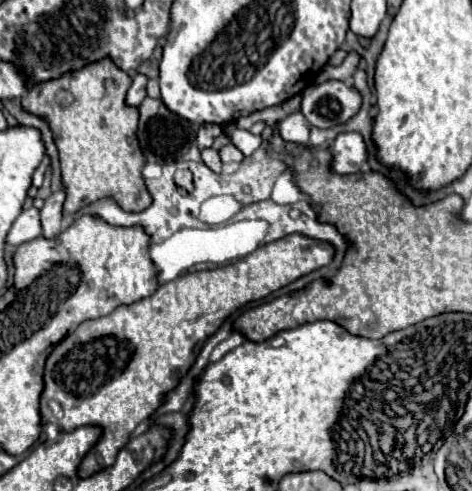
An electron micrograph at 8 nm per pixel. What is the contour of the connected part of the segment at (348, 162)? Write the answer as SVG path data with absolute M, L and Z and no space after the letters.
M340 133L332 143L332 157L336 173L358 173L368 159L368 147L360 133Z

